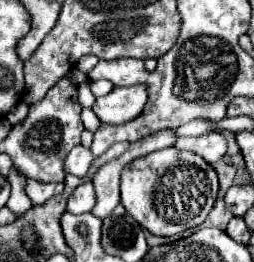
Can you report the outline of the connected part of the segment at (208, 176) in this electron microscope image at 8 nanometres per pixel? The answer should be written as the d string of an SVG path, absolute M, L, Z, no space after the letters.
M161 149L131 161L121 173L121 205L153 235L171 237L203 225L219 193L215 169L191 151Z

